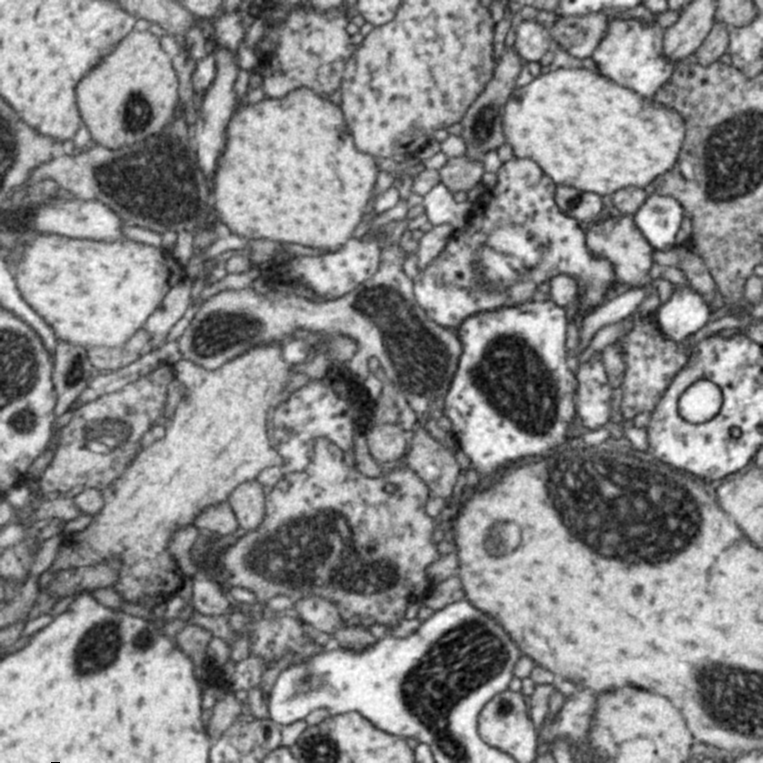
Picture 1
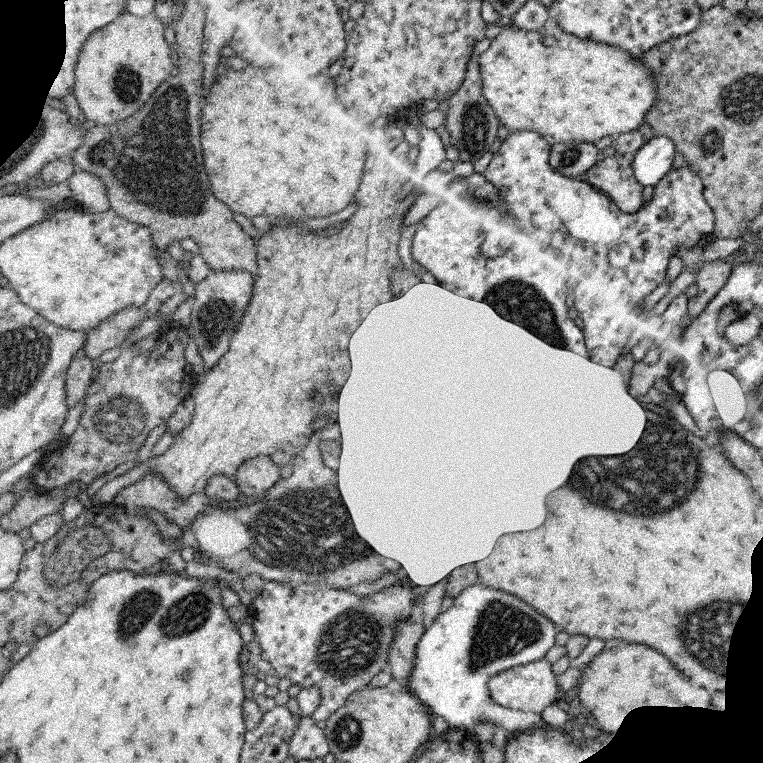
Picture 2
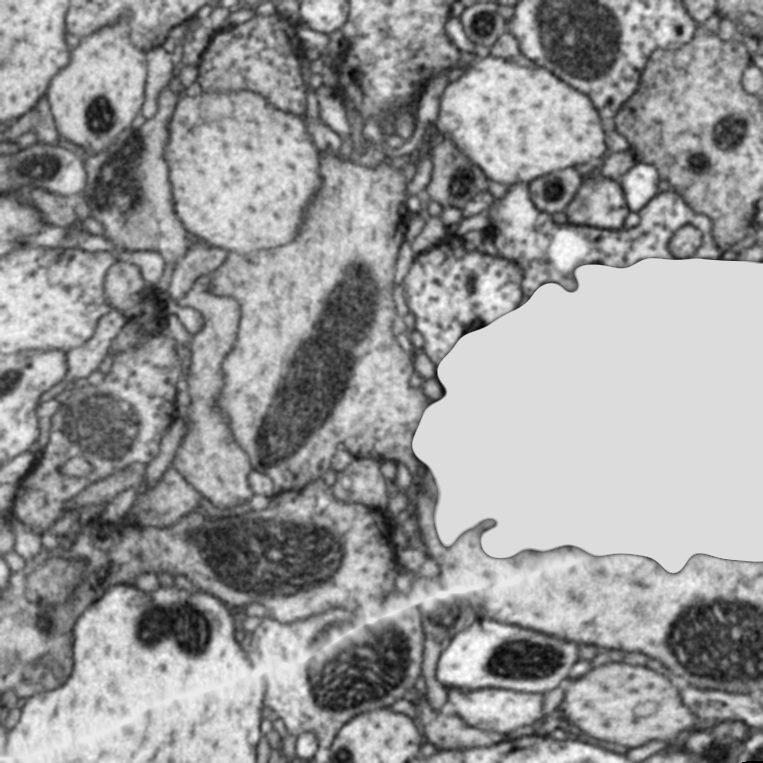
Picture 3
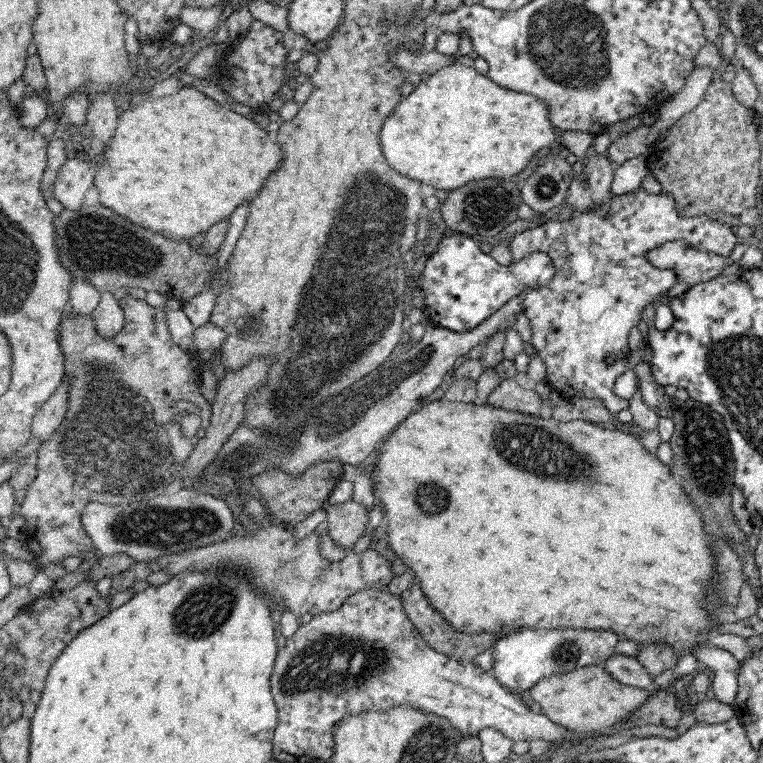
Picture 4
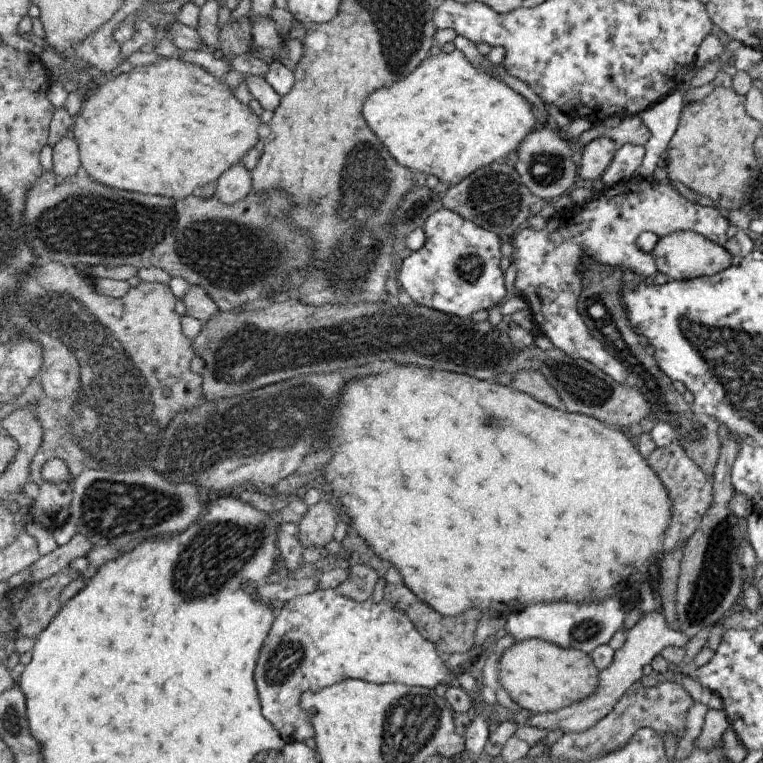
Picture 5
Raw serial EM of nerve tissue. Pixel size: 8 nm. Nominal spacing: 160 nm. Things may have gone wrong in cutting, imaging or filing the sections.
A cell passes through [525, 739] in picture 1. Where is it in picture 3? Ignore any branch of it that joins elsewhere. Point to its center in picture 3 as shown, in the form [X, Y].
[498, 711]

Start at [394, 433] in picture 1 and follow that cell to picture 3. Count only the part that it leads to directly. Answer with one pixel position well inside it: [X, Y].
[363, 483]

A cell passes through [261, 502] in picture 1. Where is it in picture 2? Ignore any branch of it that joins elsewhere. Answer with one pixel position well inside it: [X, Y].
[259, 474]

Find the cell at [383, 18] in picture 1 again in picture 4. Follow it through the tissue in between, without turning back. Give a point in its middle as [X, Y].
[316, 14]

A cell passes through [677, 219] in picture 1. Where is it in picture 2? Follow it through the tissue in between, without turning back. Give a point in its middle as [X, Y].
[658, 155]

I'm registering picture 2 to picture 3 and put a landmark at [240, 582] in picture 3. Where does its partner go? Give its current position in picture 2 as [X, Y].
[247, 552]

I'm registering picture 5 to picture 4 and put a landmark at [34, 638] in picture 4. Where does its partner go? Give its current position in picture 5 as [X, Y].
[20, 610]

